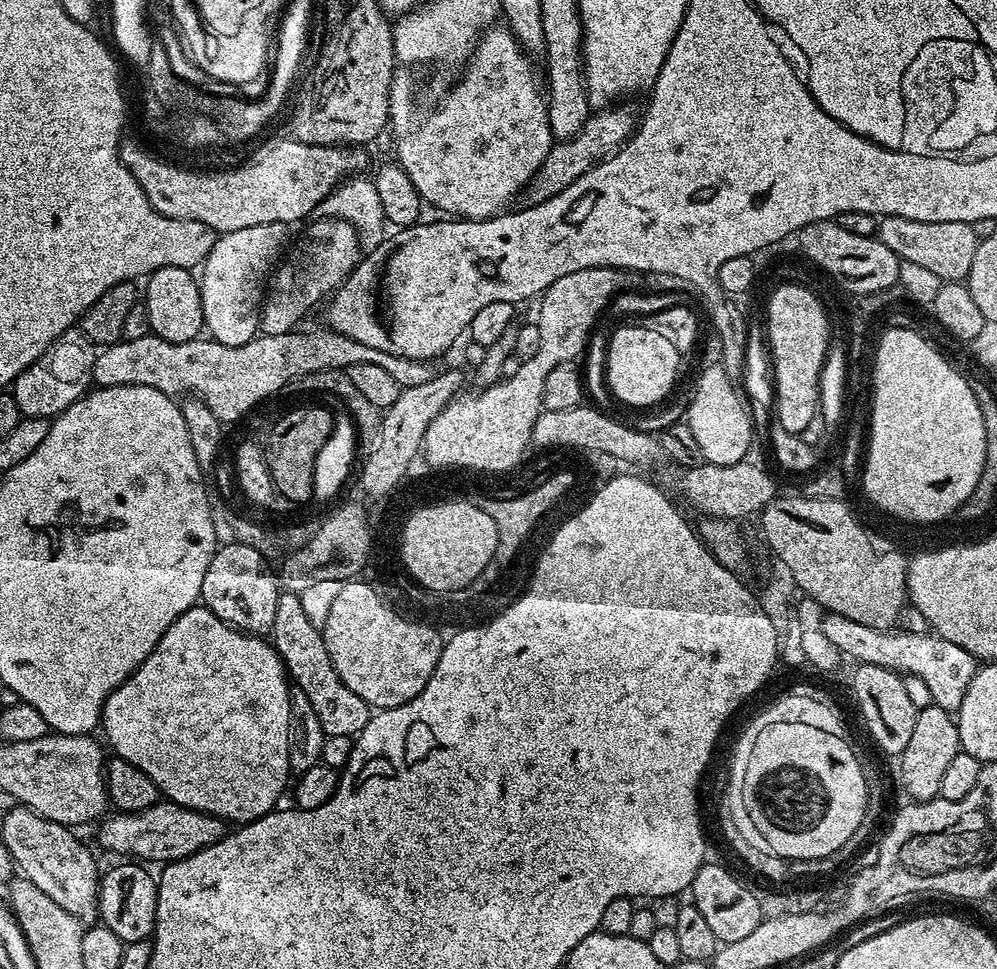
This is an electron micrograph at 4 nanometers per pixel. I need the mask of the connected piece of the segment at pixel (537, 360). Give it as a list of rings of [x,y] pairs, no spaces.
[[[590,267],[566,274],[563,278],[558,278],[557,282],[550,285],[540,302],[540,314],[536,317],[541,335],[541,345],[538,353],[530,360],[523,360],[518,372],[508,379],[501,379],[494,382],[490,387],[477,391],[476,397],[457,395],[448,405],[442,409],[441,413],[429,424],[431,429],[428,432],[429,446],[432,448],[430,457],[436,464],[443,464],[446,470],[450,470],[457,463],[476,464],[480,467],[489,468],[492,474],[499,474],[519,467],[522,460],[520,452],[522,448],[531,445],[533,426],[543,412],[543,400],[545,392],[546,378],[555,366],[562,362],[576,360],[585,350],[592,328],[604,308],[611,305],[616,293],[621,291],[623,273],[619,269]]]

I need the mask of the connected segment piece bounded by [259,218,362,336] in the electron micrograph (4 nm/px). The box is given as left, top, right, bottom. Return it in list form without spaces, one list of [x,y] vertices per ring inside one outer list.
[[[316,218],[312,222],[305,230],[300,245],[289,254],[288,261],[279,265],[280,272],[278,268],[271,273],[260,310],[259,331],[263,335],[273,336],[293,331],[299,325],[296,323],[324,295],[327,297],[335,293],[362,259],[360,233],[353,224],[339,218]]]

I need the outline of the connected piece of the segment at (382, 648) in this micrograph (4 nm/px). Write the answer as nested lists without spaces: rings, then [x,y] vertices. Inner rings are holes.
[[[353,578],[341,583],[330,618],[322,626],[326,650],[334,662],[334,670],[338,670],[338,678],[365,700],[369,708],[397,708],[422,694],[443,648],[433,632],[417,628],[415,620],[387,608],[379,594],[361,580]]]

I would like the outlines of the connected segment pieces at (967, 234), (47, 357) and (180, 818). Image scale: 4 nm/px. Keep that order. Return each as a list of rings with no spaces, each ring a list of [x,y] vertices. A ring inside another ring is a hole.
[[[885,216],[878,224],[878,239],[903,262],[915,262],[926,270],[934,270],[941,282],[964,282],[970,274],[970,268],[974,266],[974,256],[981,240],[975,236],[973,225],[966,222],[918,222],[901,216]]]
[[[69,330],[47,348],[11,385],[10,395],[20,407],[21,417],[37,416],[43,420],[55,418],[89,391],[94,377],[92,371],[98,355],[97,345],[88,339],[83,330]]]
[[[161,802],[141,812],[116,812],[112,814],[112,817],[100,828],[100,844],[108,852],[117,852],[120,858],[132,857],[140,862],[149,862],[148,860],[171,862],[186,859],[190,854],[218,842],[225,834],[226,824],[219,816],[212,816],[208,812],[199,812],[193,808],[184,808],[181,804]]]

